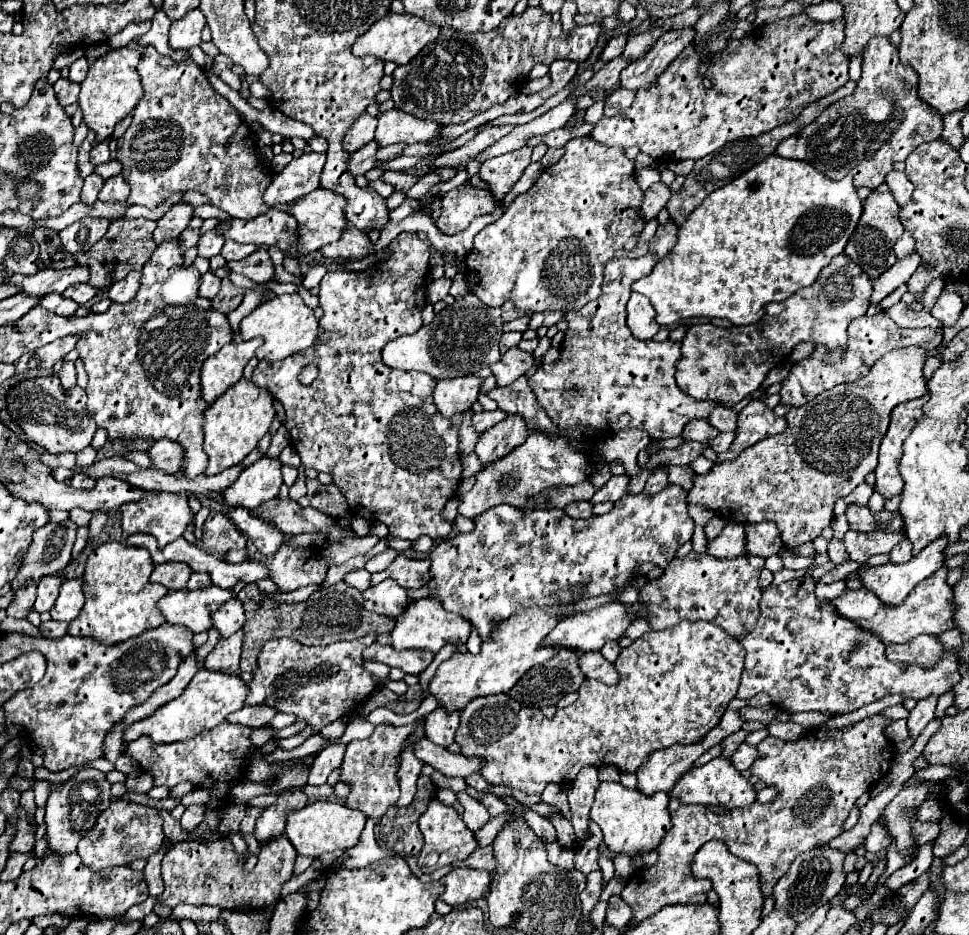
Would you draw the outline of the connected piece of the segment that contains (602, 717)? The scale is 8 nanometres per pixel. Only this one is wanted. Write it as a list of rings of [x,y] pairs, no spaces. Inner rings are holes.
[[[683,620],[673,628],[647,632],[629,648],[623,648],[615,662],[619,682],[615,686],[597,686],[595,680],[585,680],[579,688],[577,702],[557,710],[553,718],[543,716],[540,708],[519,706],[507,694],[471,700],[461,712],[455,742],[461,746],[463,756],[481,756],[485,760],[479,774],[489,784],[509,784],[527,794],[543,794],[545,786],[551,782],[569,784],[585,766],[599,768],[613,764],[619,772],[635,774],[651,752],[673,744],[697,744],[719,724],[737,694],[743,660],[745,648],[727,632],[709,622]]]

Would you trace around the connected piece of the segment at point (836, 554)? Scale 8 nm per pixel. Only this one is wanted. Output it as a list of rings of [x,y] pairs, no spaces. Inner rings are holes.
[[[833,538],[831,542],[829,542],[829,548],[827,548],[827,554],[829,554],[829,558],[831,558],[831,562],[835,562],[835,564],[841,564],[841,562],[845,562],[849,556],[847,556],[847,552],[845,552],[845,546],[843,546],[843,540],[837,540],[837,538]]]

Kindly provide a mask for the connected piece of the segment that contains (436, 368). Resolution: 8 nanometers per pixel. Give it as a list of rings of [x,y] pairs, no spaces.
[[[473,294],[459,296],[451,306],[435,314],[433,322],[421,326],[415,334],[399,336],[385,344],[381,352],[383,364],[399,370],[417,370],[431,374],[435,380],[457,378],[479,372],[483,366],[491,366],[501,358],[499,338],[503,334],[501,308],[489,308]]]

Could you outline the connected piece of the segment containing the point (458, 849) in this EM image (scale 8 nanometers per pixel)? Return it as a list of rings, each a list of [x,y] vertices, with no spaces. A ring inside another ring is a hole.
[[[437,798],[429,802],[429,808],[421,814],[419,818],[419,830],[425,838],[425,846],[419,854],[419,868],[423,872],[433,872],[441,866],[447,866],[455,860],[465,860],[475,848],[475,834],[465,826],[465,822],[461,820],[461,816],[455,812],[455,808],[441,804]]]

